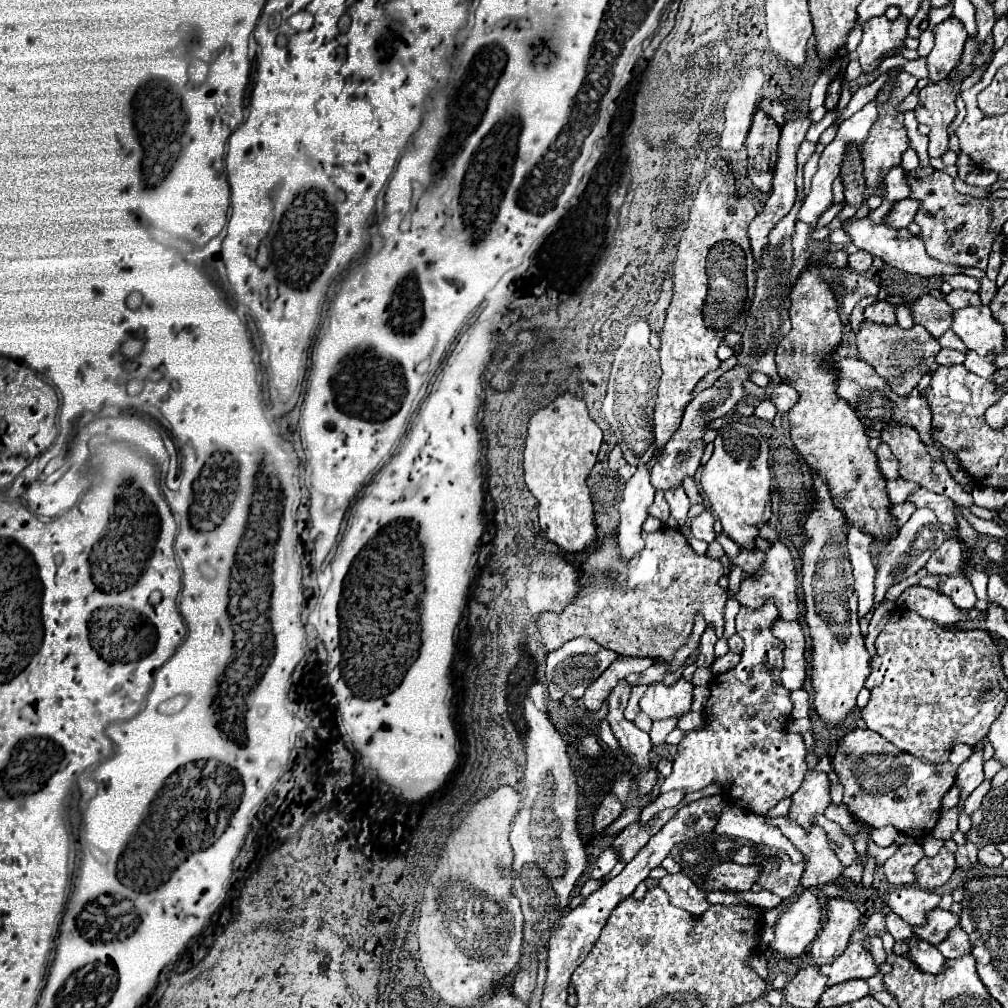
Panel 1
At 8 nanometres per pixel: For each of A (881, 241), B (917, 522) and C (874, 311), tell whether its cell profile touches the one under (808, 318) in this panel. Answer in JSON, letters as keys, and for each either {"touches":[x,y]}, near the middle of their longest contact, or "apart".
{"A":"apart","B":{"touches":[893,536]},"C":"apart"}

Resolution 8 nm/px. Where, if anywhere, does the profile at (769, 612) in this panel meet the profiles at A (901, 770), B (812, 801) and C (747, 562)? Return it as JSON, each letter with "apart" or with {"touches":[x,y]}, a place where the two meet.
{"A":"apart","B":{"touches":[804,775]},"C":"apart"}

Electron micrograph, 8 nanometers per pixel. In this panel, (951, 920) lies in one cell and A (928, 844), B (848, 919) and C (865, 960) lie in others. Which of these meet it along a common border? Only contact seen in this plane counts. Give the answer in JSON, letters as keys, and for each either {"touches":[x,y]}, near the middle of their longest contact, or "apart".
{"A":"apart","B":"apart","C":"apart"}

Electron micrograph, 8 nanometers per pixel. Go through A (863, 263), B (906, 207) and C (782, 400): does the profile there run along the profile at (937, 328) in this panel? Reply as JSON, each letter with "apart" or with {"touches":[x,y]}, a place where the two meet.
{"A":"apart","B":"apart","C":"apart"}

